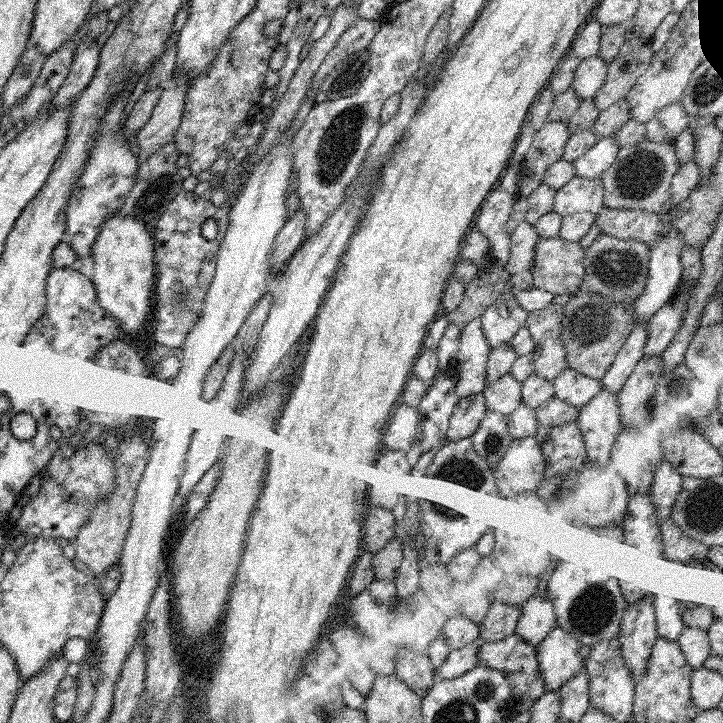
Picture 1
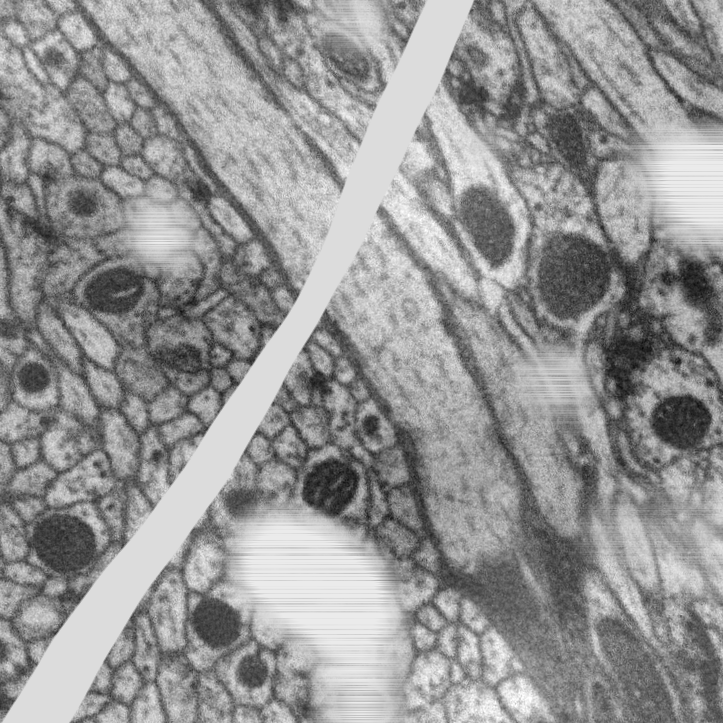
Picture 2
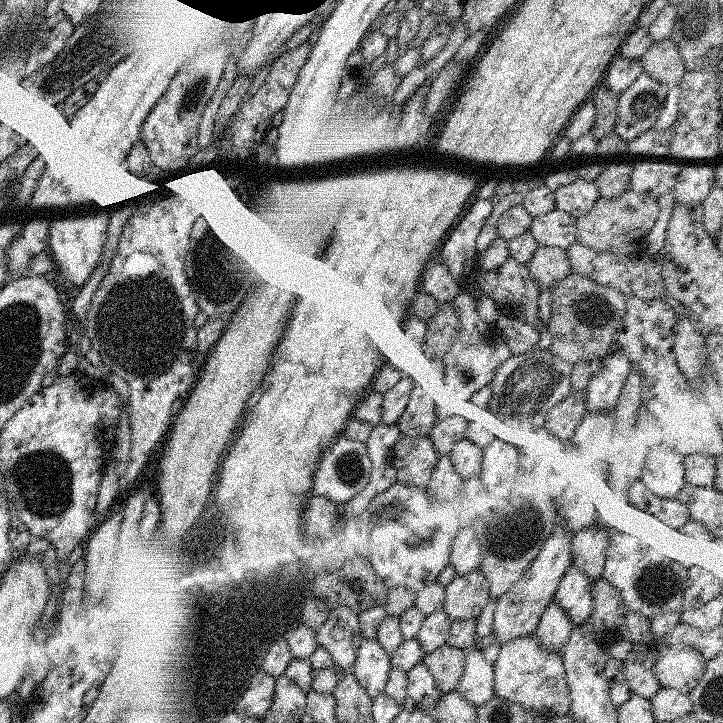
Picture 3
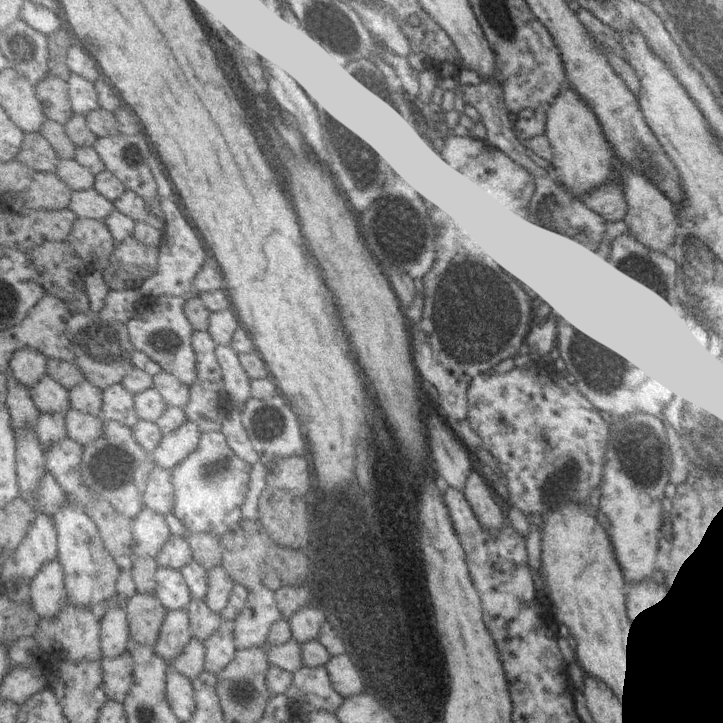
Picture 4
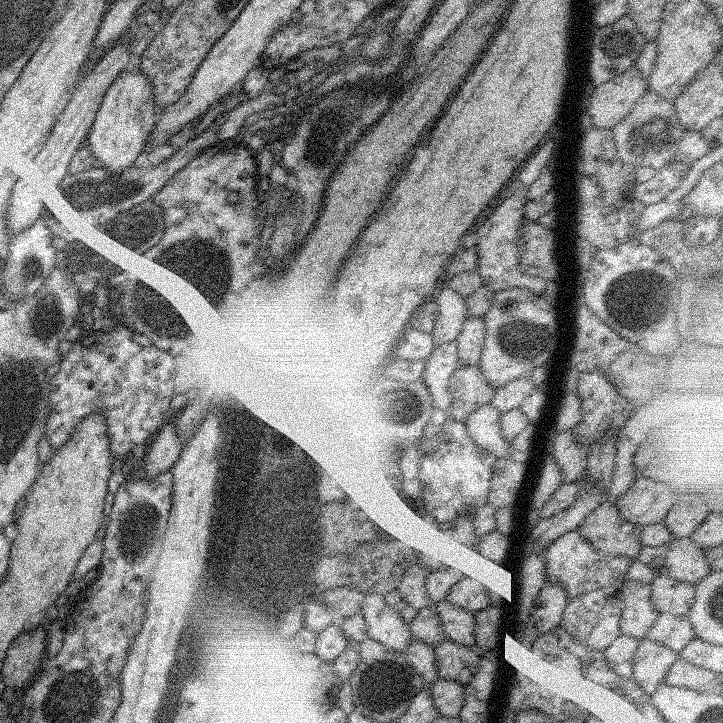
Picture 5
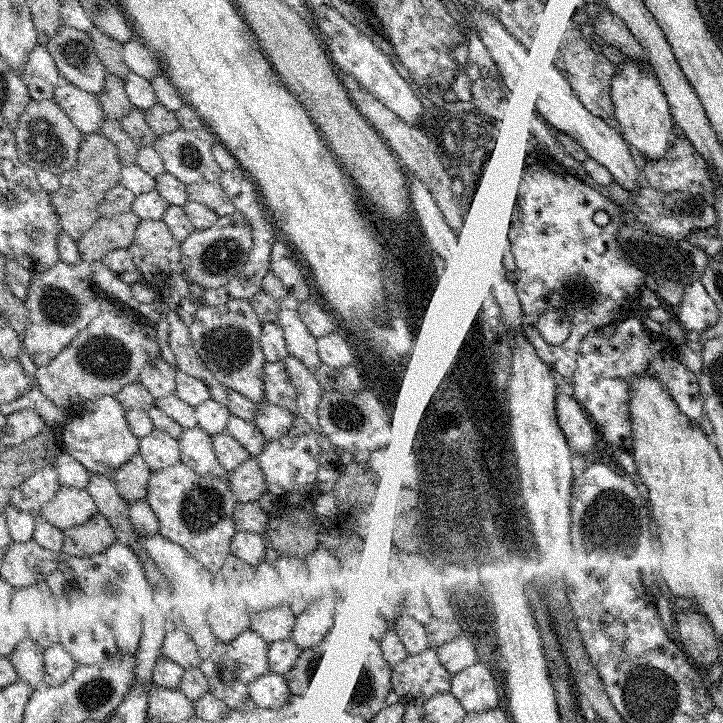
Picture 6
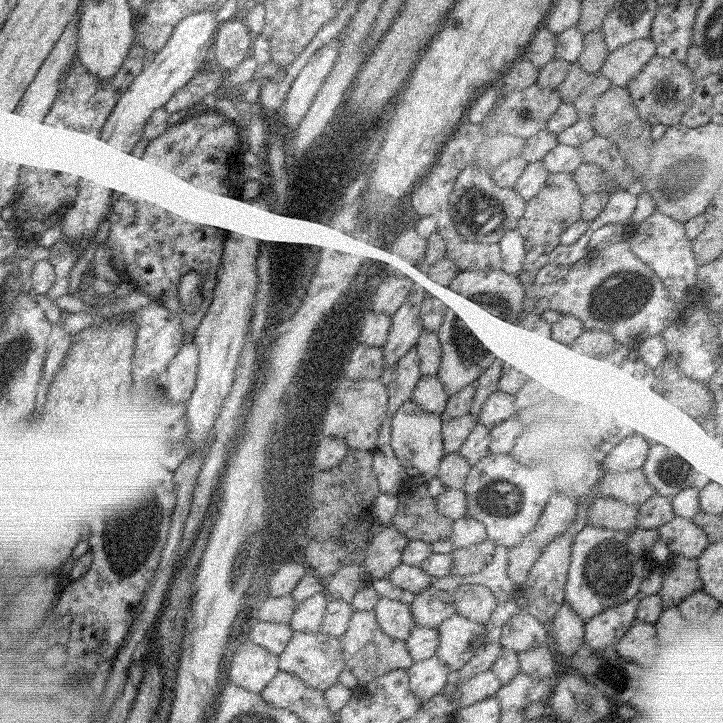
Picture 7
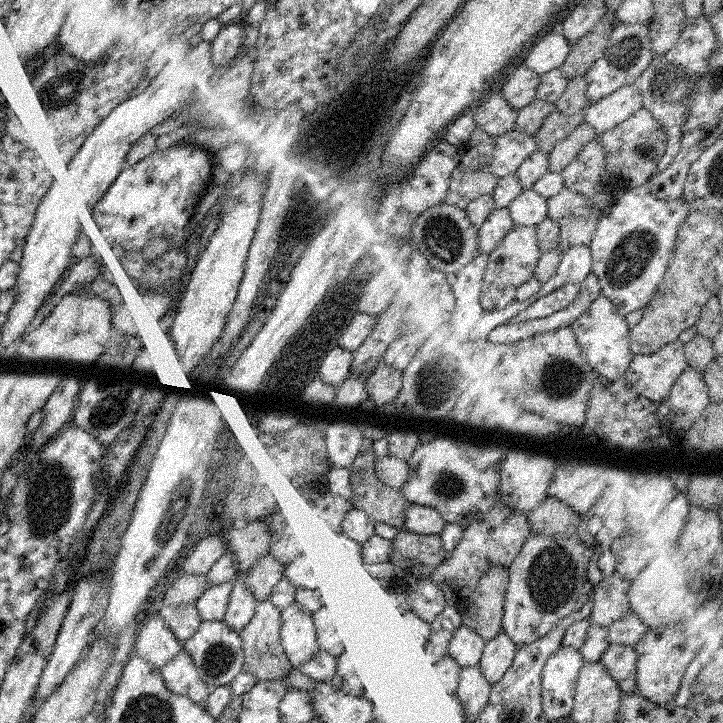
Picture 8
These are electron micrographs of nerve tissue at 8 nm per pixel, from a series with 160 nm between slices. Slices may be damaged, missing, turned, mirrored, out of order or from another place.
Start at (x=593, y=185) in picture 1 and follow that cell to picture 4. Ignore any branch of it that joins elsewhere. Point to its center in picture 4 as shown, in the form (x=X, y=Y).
(x=88, y=204)

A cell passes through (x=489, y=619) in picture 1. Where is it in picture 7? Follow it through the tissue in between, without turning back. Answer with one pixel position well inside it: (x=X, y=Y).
(x=474, y=601)

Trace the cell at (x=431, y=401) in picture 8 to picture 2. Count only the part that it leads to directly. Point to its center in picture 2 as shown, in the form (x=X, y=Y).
(x=230, y=324)

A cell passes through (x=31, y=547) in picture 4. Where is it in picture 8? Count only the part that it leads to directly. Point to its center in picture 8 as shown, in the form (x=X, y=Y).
(x=545, y=583)

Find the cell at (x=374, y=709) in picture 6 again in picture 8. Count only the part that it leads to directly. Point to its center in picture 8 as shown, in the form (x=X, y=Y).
(x=264, y=655)

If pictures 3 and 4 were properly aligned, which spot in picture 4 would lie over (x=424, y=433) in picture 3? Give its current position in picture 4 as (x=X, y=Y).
(x=195, y=383)

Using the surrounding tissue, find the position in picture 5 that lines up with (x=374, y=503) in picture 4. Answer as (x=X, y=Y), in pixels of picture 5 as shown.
(x=252, y=499)

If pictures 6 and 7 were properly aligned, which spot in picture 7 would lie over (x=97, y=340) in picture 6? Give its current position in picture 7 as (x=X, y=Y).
(x=629, y=278)

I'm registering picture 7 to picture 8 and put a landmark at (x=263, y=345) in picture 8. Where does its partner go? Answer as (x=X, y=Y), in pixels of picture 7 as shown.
(x=296, y=322)

